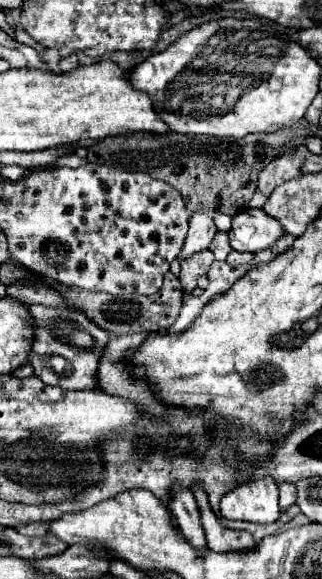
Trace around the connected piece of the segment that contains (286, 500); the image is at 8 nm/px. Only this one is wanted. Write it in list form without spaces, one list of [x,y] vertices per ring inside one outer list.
[[[281,483],[281,485],[279,485],[279,505],[281,505],[281,509],[283,509],[283,511],[289,509],[295,501],[297,501],[297,499],[295,499],[295,485],[291,485],[291,483]]]

